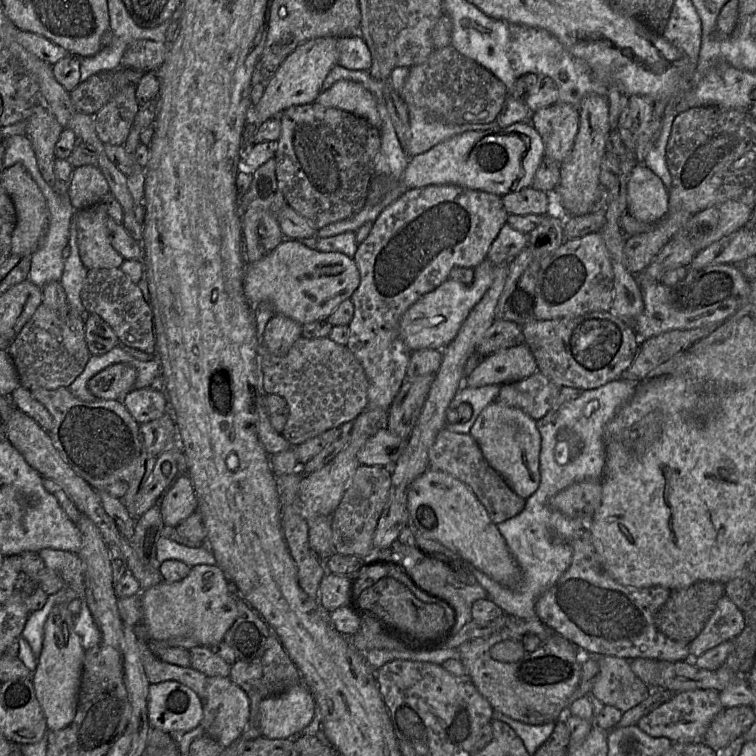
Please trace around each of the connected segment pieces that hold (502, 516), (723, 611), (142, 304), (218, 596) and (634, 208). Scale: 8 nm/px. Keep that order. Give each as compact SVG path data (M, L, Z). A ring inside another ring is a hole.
M442 429L429 450L429 469L446 472L466 484L496 525L519 515L525 508L526 500L518 496L506 480L488 464L478 444L469 434Z
M723 596L699 635L689 644L690 659L728 640L733 640L747 625L745 614Z
M120 268L88 270L80 297L85 310L103 319L113 329L120 343L147 354L156 351L152 308L137 284Z
M217 564L190 567L189 574L176 582L160 582L140 592L146 640L161 641L172 637L189 637L201 646L222 642L237 618L236 595L227 587L227 578Z
M643 163L633 167L627 185L627 213L644 223L656 223L669 210L669 190Z

